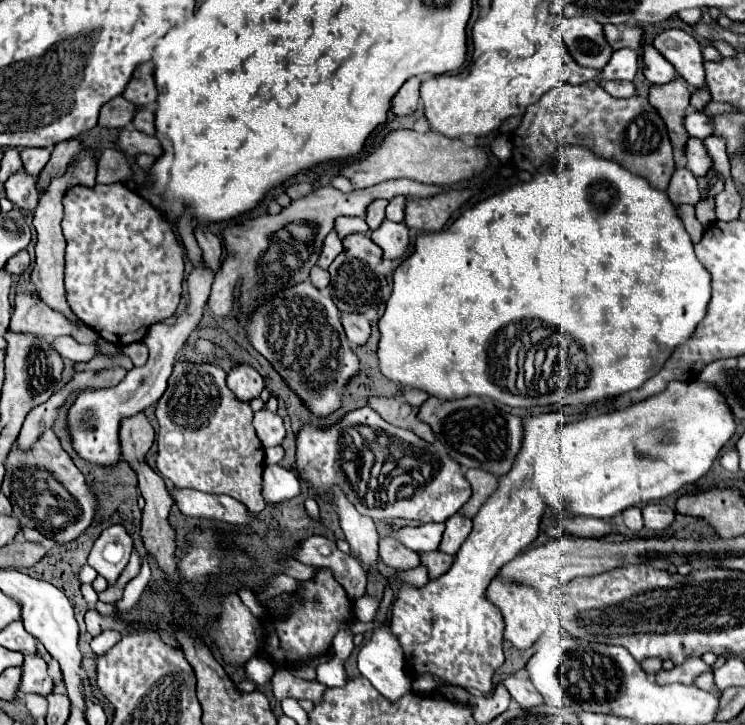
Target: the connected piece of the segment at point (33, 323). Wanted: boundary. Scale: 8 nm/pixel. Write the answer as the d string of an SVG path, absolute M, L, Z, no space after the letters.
M29 291L15 295L15 307L9 329L17 333L33 333L37 337L49 337L49 339L69 335L75 341L83 341L83 343L95 343L99 339L99 335L93 329L85 327L83 323L75 323L67 319L63 313L57 313L55 309L45 305L37 293L29 293Z

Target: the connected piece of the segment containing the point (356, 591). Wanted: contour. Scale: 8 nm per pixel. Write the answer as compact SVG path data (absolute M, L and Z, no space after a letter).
M319 535L309 537L297 549L297 559L305 565L331 569L335 573L335 579L343 585L343 589L351 597L351 601L365 595L367 571L363 571L361 563L353 555L339 551L335 541L329 541L327 537Z

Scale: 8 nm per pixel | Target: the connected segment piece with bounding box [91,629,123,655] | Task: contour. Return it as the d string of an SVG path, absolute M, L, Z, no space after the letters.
M113 629L103 631L103 633L99 633L97 637L93 637L91 649L93 649L97 655L103 655L103 653L105 653L107 649L111 649L121 637L123 637L123 635L121 635L119 631L113 631Z

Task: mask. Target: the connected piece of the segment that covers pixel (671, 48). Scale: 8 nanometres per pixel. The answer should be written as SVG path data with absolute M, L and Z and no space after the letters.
M667 29L655 37L655 49L677 69L677 73L695 89L705 89L705 69L699 41L679 29Z

